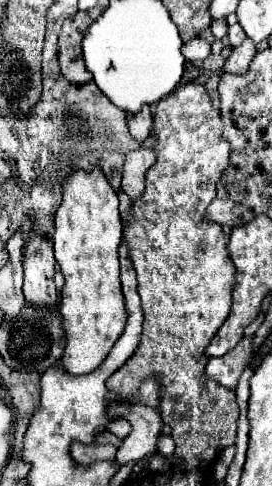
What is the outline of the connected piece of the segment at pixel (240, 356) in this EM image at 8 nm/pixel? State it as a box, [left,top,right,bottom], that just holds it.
[205,337,251,389]

